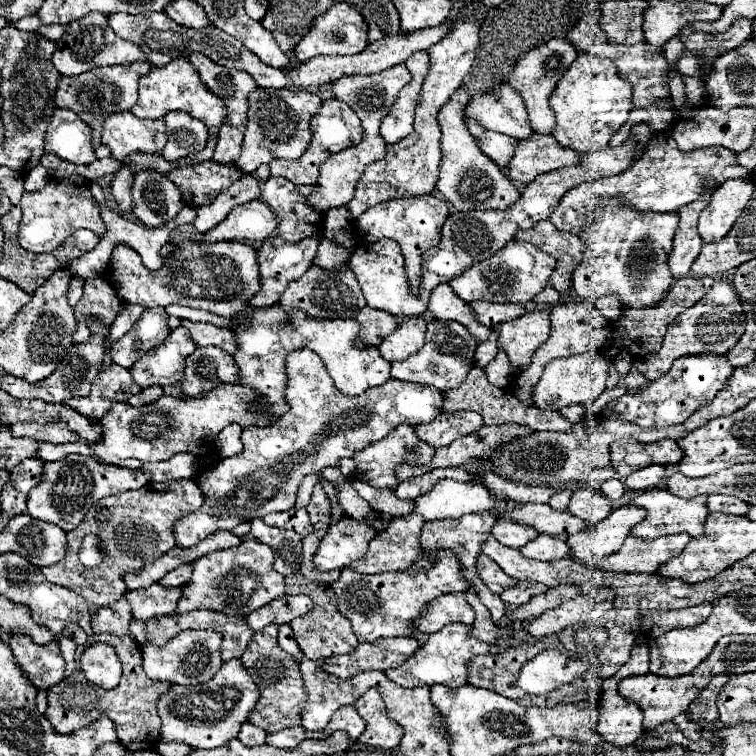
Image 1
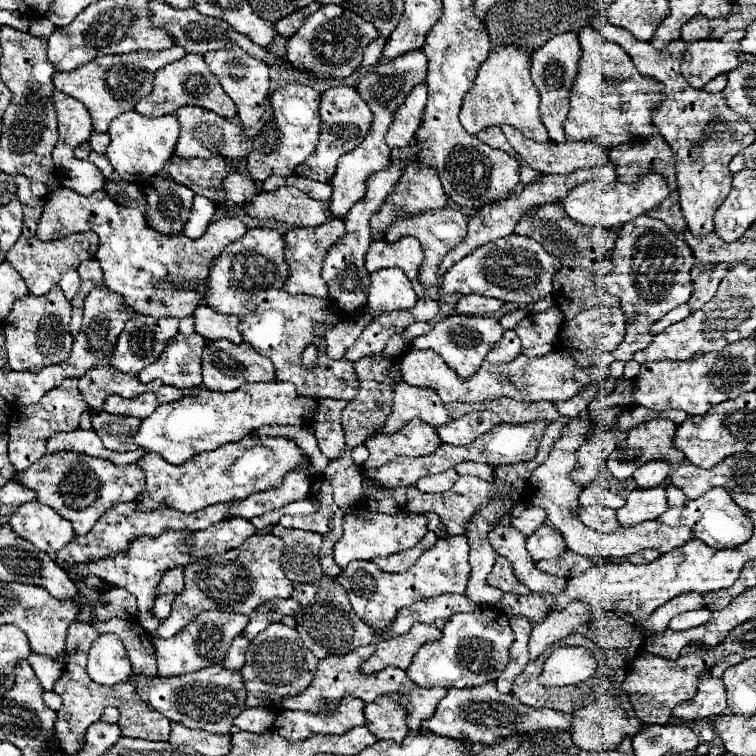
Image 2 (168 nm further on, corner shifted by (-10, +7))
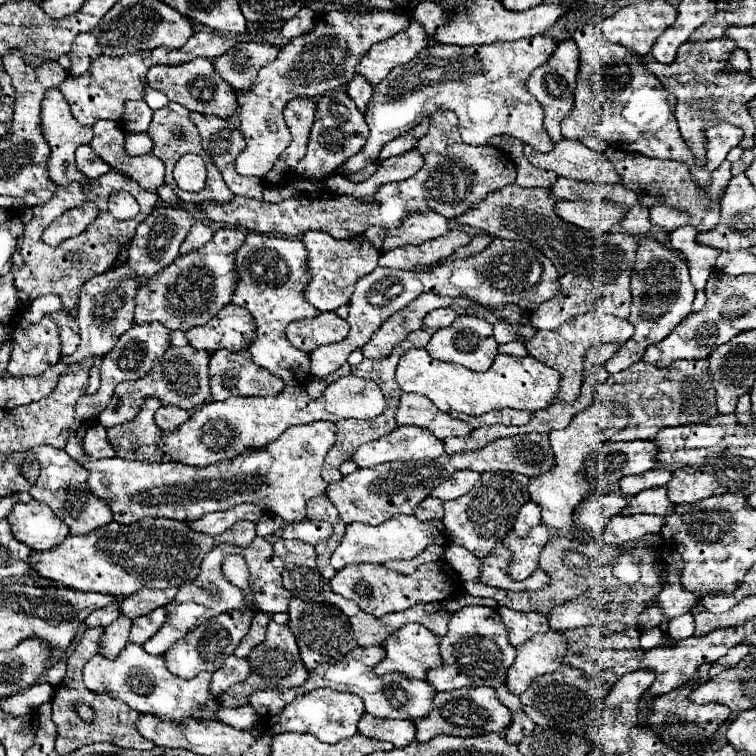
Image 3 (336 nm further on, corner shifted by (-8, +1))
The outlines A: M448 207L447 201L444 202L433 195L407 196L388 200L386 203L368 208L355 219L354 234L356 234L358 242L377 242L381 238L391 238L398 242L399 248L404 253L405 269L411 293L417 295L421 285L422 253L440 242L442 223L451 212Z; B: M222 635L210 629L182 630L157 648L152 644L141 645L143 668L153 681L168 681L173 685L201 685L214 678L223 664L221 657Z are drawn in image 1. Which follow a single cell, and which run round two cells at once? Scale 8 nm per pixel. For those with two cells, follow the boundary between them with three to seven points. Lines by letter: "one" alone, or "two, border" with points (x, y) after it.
A: one
B: one

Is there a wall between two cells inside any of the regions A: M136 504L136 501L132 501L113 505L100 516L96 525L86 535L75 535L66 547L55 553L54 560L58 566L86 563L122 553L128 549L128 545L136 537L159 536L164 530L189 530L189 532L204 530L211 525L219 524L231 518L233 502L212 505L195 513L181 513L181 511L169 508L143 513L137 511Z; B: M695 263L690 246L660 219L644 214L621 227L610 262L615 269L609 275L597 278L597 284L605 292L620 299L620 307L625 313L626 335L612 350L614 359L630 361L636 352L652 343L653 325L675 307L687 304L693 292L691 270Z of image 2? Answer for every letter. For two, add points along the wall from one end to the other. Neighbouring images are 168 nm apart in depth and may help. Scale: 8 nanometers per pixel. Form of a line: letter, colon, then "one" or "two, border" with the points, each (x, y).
A: one
B: one

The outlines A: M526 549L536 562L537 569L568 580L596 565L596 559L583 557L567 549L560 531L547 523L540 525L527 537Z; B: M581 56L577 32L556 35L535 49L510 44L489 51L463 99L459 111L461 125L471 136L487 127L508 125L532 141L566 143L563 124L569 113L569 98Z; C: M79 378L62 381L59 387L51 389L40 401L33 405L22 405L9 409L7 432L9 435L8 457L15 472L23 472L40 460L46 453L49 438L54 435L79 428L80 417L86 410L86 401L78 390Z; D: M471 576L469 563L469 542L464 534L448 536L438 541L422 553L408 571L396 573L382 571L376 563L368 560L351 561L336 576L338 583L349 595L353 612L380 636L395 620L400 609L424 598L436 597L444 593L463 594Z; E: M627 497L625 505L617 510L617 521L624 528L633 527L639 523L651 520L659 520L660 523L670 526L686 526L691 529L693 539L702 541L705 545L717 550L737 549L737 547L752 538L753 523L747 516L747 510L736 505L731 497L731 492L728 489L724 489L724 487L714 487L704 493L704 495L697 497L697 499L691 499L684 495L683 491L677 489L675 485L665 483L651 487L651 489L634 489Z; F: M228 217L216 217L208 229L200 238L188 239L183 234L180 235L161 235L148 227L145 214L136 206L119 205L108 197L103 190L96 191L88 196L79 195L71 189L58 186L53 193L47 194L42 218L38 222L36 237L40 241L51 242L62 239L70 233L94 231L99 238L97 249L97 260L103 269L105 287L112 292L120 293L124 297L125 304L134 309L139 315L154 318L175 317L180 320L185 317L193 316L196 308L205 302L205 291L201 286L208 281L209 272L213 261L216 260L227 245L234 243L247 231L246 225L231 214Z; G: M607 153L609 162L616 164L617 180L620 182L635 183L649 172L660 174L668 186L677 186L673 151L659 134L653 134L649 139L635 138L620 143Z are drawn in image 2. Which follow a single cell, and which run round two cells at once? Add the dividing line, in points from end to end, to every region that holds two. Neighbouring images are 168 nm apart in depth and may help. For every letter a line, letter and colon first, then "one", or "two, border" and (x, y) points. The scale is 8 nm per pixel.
A: two, border (566, 549), (557, 556), (536, 562)
B: two, border (534, 49), (529, 71), (540, 97), (538, 111), (549, 140)
C: one
D: one
E: two, border (668, 484), (665, 489), (668, 505), (658, 517), (659, 519)
F: one
G: one

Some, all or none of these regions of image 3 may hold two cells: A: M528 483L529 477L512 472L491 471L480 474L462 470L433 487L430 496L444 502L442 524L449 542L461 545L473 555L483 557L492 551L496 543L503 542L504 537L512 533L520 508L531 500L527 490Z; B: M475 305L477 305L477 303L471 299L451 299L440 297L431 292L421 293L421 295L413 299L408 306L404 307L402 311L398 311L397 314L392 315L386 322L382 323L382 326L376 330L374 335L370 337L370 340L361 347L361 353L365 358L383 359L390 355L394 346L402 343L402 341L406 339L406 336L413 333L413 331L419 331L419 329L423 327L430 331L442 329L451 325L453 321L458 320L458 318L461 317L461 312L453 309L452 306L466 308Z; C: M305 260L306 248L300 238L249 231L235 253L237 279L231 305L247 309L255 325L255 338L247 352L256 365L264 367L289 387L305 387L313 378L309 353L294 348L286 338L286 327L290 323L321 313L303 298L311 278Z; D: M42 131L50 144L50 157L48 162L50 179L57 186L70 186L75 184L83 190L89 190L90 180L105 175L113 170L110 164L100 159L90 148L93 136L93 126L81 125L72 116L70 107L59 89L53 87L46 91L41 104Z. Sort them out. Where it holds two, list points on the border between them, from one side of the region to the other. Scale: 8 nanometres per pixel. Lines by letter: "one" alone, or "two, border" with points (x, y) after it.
A: two, border (481, 474), (475, 485), (467, 492), (444, 502)
B: two, border (451, 306), (434, 308), (423, 319), (424, 326)
C: one
D: two, border (88, 144), (82, 143), (74, 151), (74, 160), (75, 165), (90, 179)

